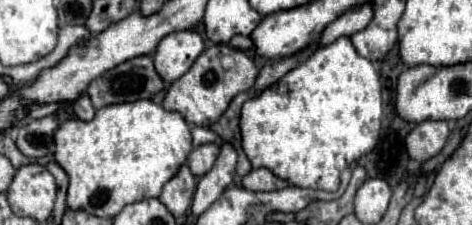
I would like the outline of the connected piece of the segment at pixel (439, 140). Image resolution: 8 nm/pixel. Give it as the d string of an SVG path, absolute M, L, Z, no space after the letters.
M422 121L406 137L406 151L412 159L424 163L438 155L450 137L446 121Z

